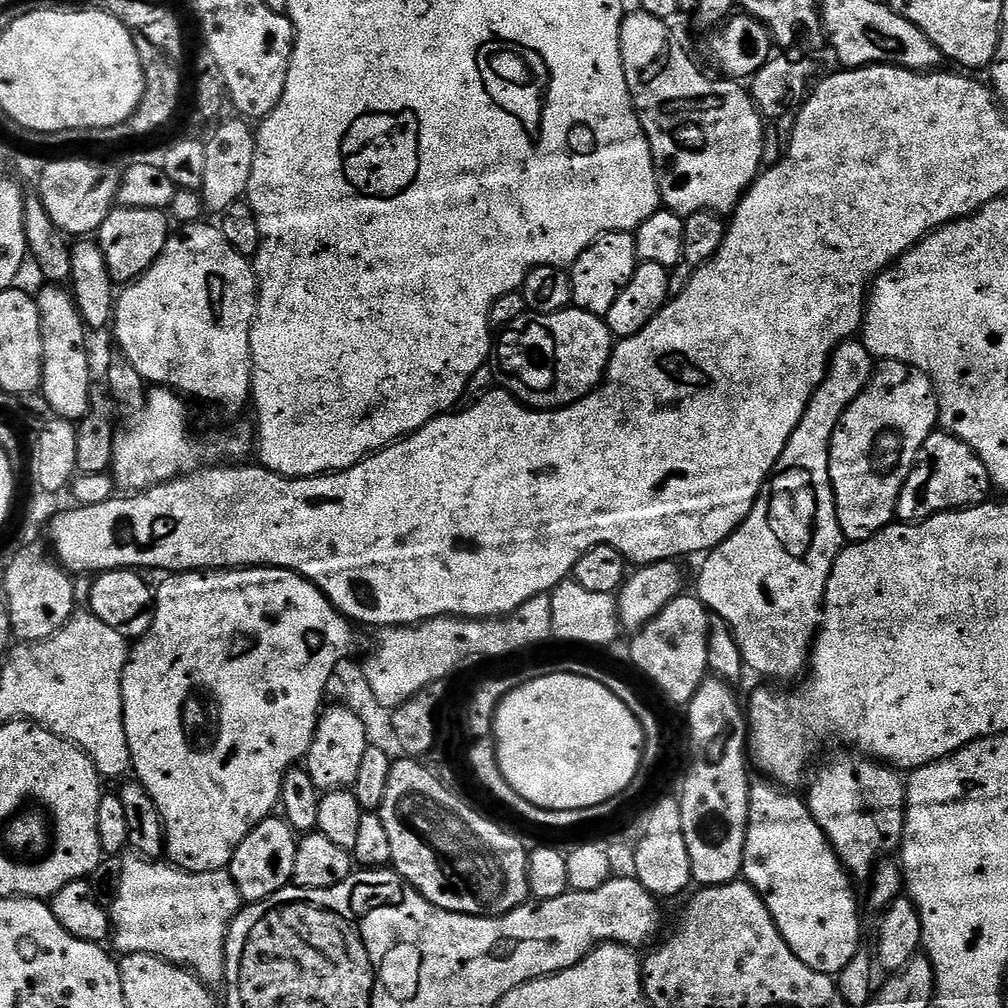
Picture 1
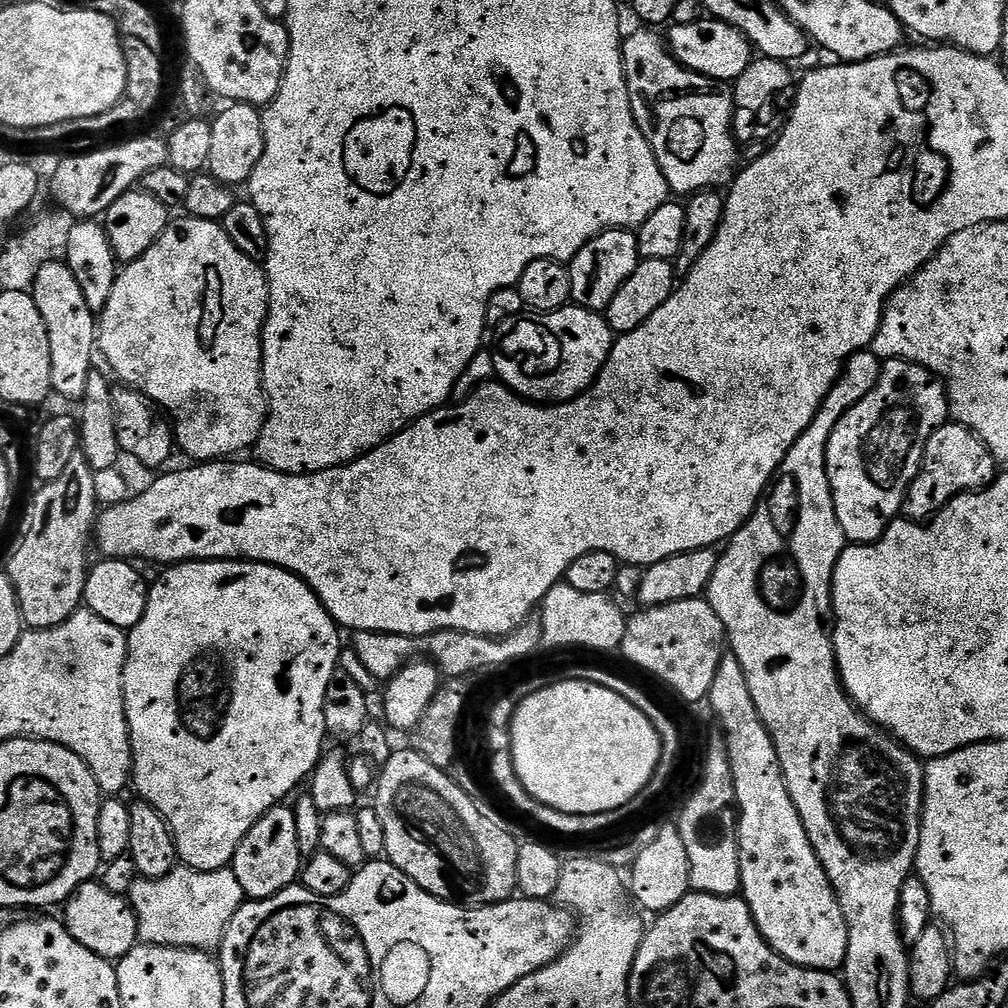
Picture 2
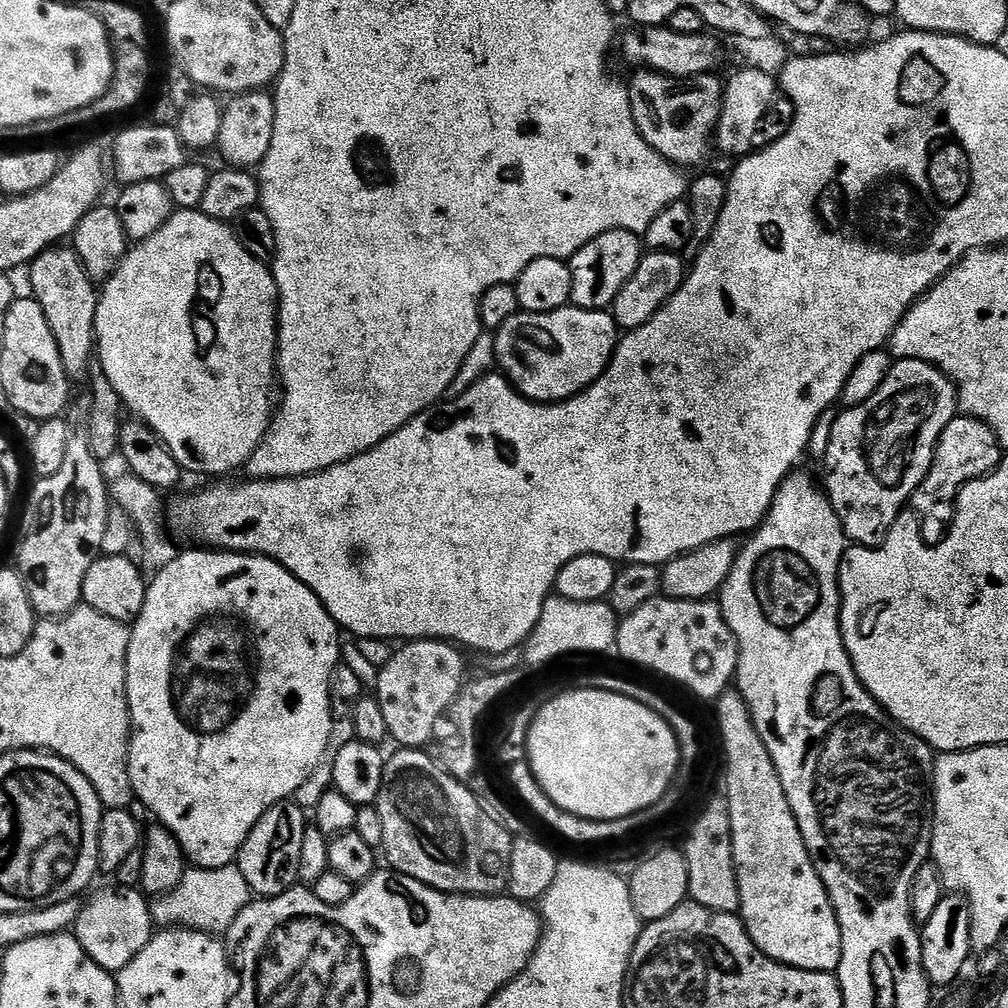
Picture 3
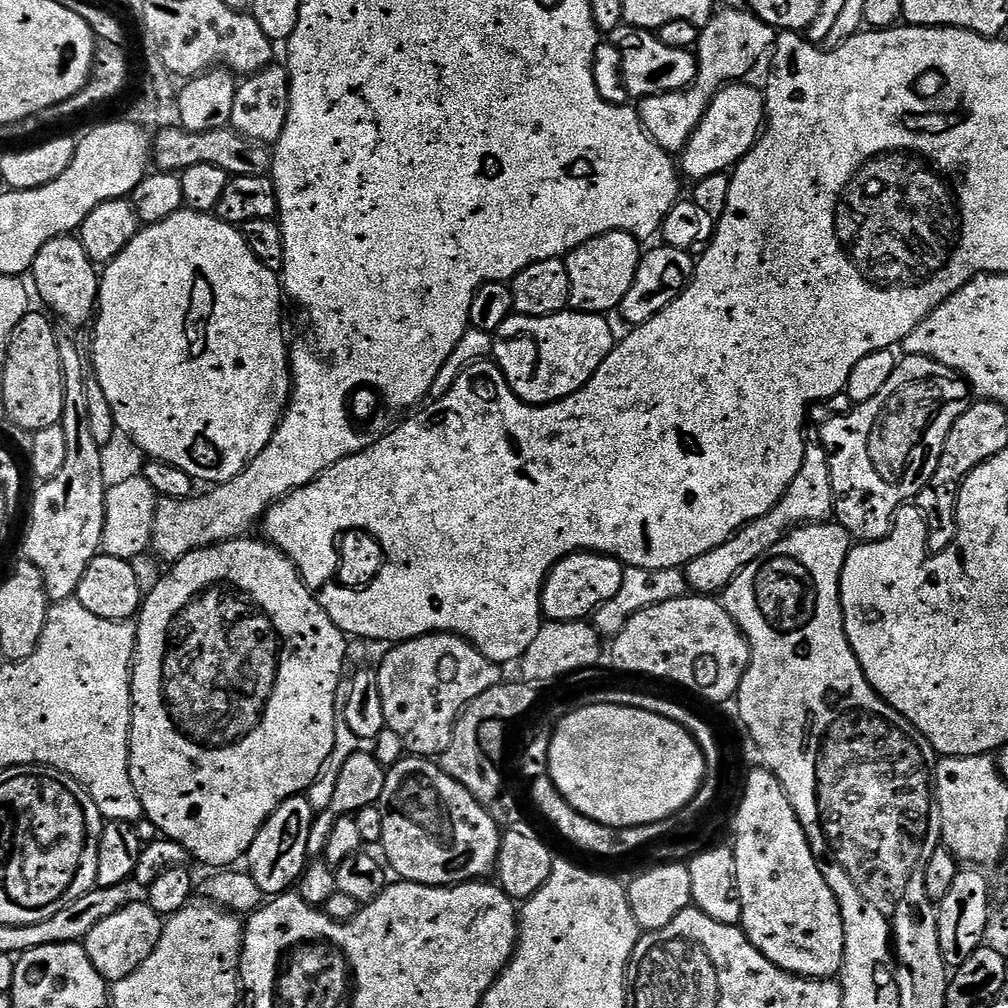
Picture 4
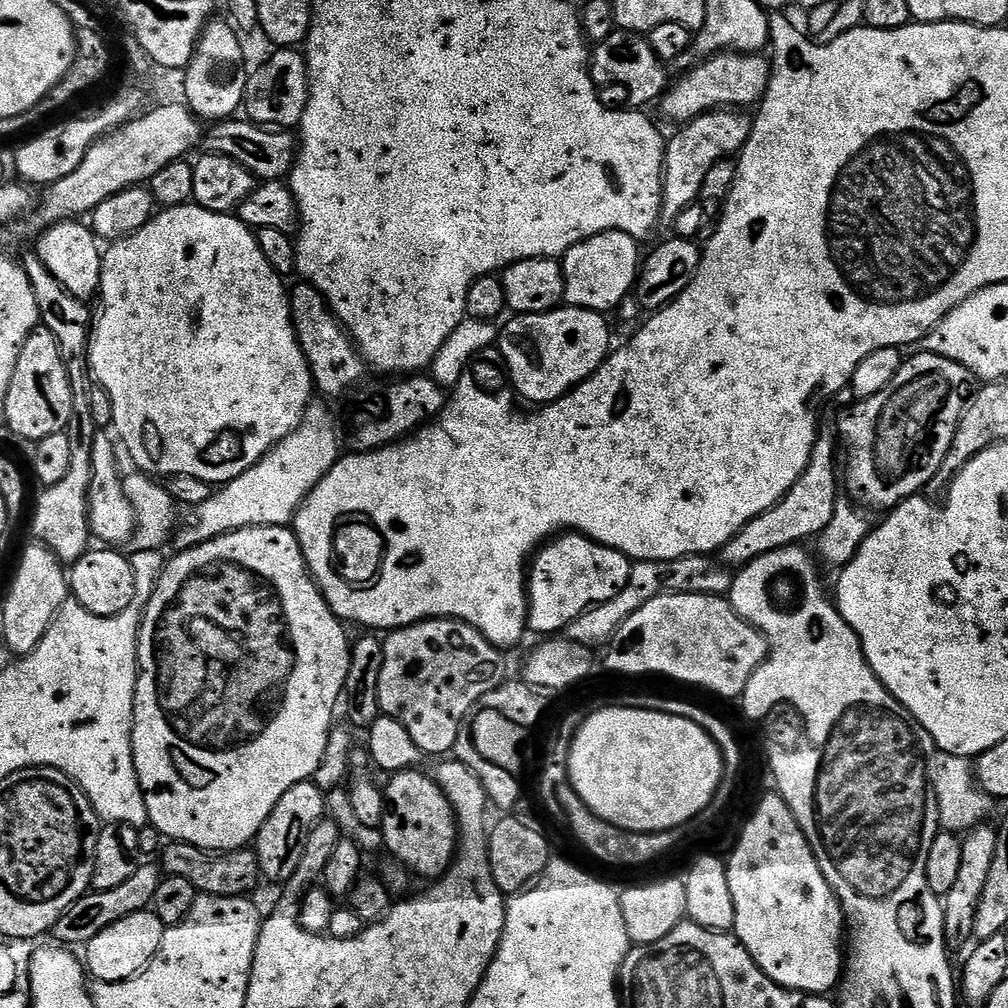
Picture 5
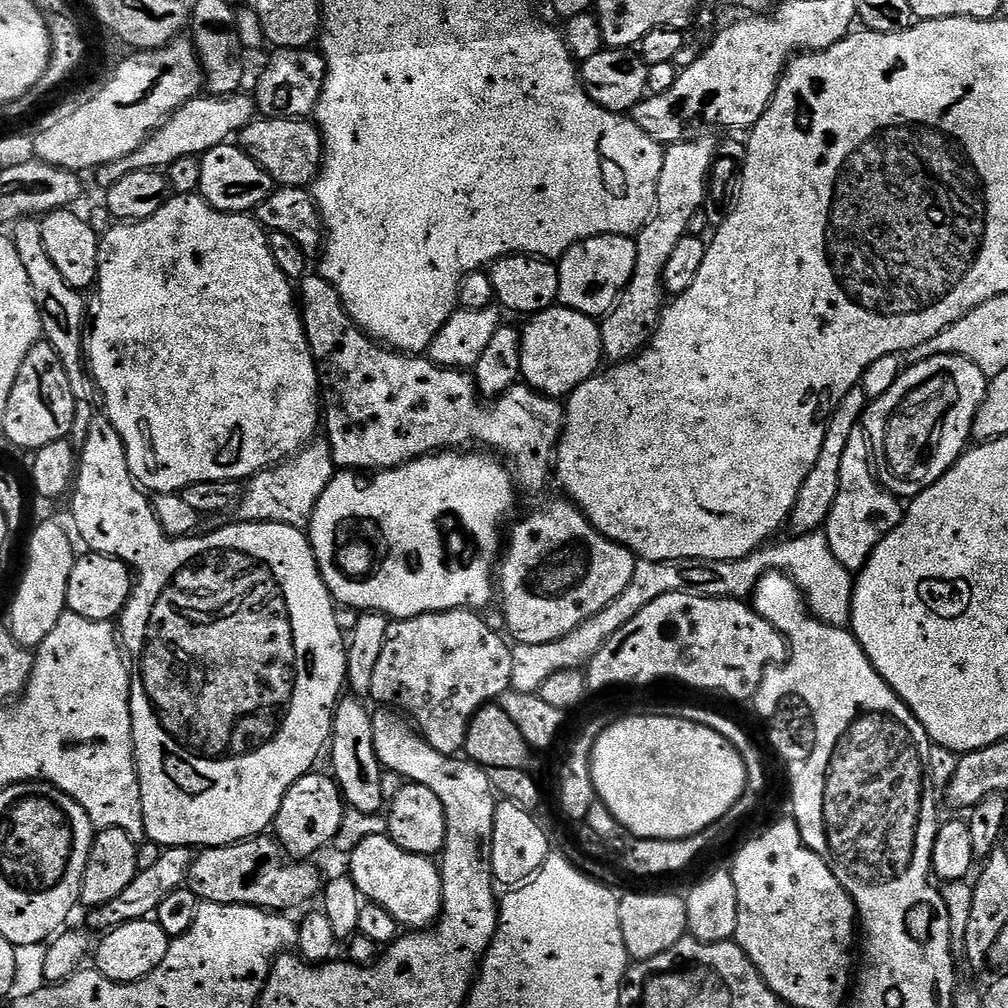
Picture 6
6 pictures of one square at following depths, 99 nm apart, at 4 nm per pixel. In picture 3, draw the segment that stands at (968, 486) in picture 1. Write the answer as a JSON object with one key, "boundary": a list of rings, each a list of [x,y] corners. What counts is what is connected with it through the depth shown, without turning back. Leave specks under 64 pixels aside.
{"boundary":[[[958,414],[952,419],[950,426],[942,430],[938,438],[938,446],[934,450],[930,470],[912,495],[911,511],[925,521],[926,519],[937,520],[938,523],[947,525],[956,511],[956,500],[960,497],[960,491],[971,480],[977,480],[993,472],[1001,459],[1000,440],[996,437],[994,429],[978,418]]]}

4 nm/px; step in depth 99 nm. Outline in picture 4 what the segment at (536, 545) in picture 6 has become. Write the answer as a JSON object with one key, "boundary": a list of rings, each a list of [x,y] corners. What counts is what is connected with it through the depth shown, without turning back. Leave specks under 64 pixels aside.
{"boundary":[[[571,552],[558,561],[544,579],[544,593],[540,599],[543,615],[549,621],[583,621],[591,617],[597,608],[618,594],[624,570],[625,565],[615,556],[606,556],[603,552]]]}

